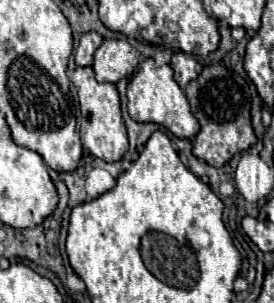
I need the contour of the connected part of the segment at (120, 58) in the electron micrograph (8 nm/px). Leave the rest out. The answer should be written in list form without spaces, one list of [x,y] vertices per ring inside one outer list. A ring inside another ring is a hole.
[[[104,40],[102,46],[94,54],[94,72],[98,82],[118,82],[120,78],[130,78],[140,64],[140,54],[134,46],[130,46],[128,40]]]

